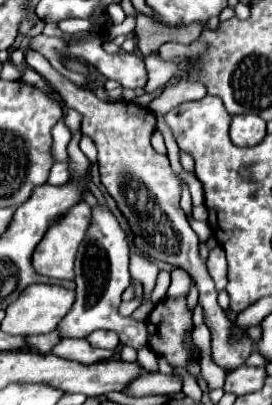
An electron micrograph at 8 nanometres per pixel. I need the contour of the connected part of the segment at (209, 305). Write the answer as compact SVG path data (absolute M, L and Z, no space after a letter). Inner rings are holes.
M26 49L26 63L52 85L60 101L64 101L64 107L76 109L78 113L84 115L82 133L88 135L98 149L98 165L100 165L102 183L106 185L108 193L116 199L118 209L128 219L130 229L134 231L136 249L154 261L158 259L174 267L186 269L190 277L194 279L196 289L200 293L198 303L204 309L204 323L212 331L214 363L220 365L222 369L236 369L244 365L246 357L252 351L252 341L250 339L240 341L240 343L232 341L234 323L228 319L228 315L222 311L222 307L216 301L214 281L206 269L206 261L198 253L198 235L192 231L186 219L186 213L180 207L180 181L170 169L168 157L156 153L150 145L150 135L156 129L154 113L132 101L118 101L118 103L100 101L92 91L76 87L70 79L62 77L50 65L50 61L38 51Z

